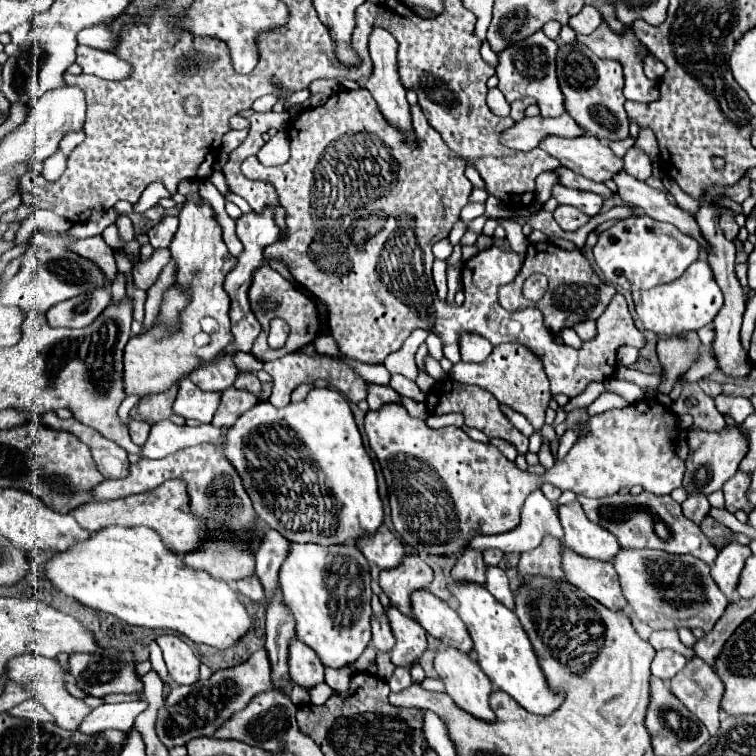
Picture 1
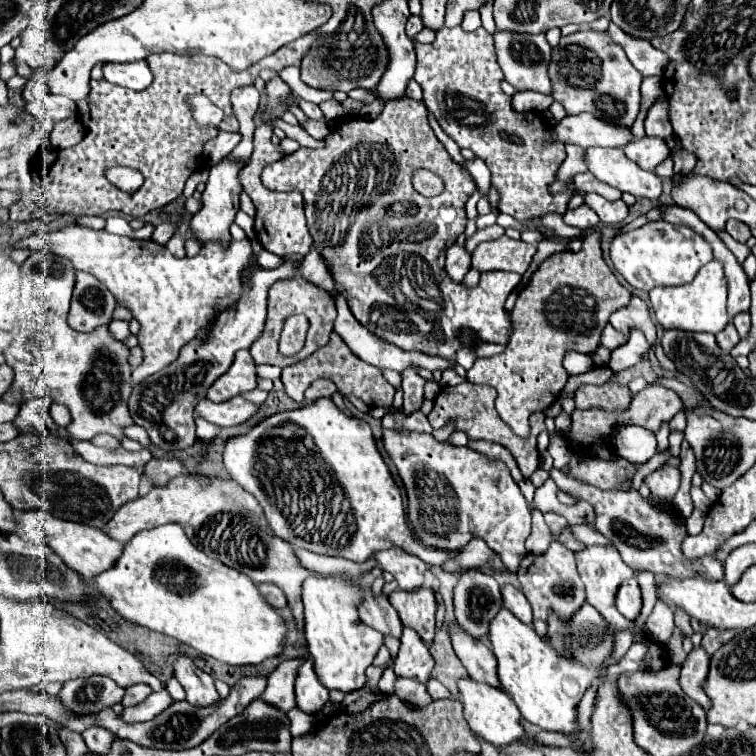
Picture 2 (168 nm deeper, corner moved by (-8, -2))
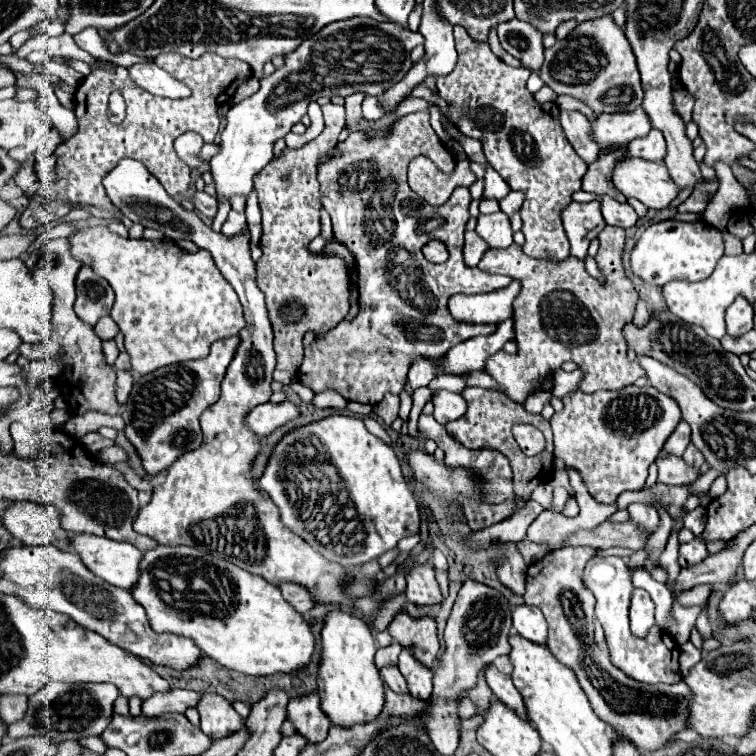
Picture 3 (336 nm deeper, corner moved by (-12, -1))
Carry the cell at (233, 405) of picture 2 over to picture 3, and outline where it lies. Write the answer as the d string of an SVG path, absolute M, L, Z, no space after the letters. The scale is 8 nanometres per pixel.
M286 400L282 404L260 404L256 406L248 416L246 416L246 424L250 430L254 430L258 436L268 436L274 430L278 430L280 426L288 424L290 420L296 420L300 416L300 410L294 402Z

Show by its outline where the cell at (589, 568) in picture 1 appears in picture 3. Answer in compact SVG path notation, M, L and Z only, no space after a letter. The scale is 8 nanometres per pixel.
M634 588L630 604L630 626L632 634L638 638L646 638L646 634L654 626L654 602L646 590Z

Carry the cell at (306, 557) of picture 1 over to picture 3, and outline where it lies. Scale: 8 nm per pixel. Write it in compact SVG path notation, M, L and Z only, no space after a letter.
M334 610L322 628L322 662L318 672L320 710L328 720L342 728L372 722L384 708L384 682L374 664L376 638L372 630L346 612Z

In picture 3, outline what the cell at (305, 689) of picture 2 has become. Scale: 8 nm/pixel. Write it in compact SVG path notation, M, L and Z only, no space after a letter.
M316 692L290 700L286 706L286 720L292 722L296 734L304 736L308 740L308 744L322 742L330 728L328 716L324 716L324 712L320 712L320 702L318 702Z

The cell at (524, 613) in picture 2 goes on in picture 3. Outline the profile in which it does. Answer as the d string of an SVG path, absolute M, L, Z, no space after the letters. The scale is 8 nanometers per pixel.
M526 604L516 606L512 612L512 620L514 620L514 630L534 642L534 644L546 644L548 638L548 626L544 620L544 614L536 608L528 608Z

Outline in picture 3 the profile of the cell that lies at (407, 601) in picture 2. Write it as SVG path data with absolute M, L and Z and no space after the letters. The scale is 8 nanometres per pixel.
M398 612L388 626L388 632L398 644L410 648L420 664L424 664L426 668L434 666L440 642L436 636L436 622L432 618L410 618L408 614Z

